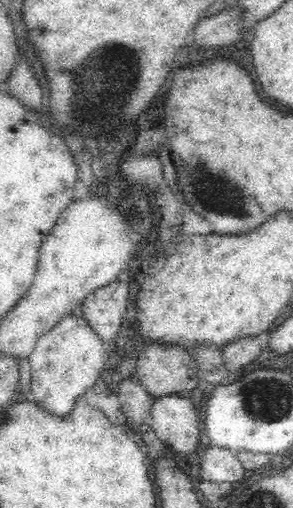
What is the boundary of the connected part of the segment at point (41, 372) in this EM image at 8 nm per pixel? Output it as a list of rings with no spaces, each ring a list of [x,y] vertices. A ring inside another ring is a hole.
[[[71,314],[62,318],[55,328],[37,340],[35,349],[28,355],[31,365],[29,400],[56,418],[67,418],[75,410],[79,398],[102,376],[106,352],[106,345],[83,317]]]

